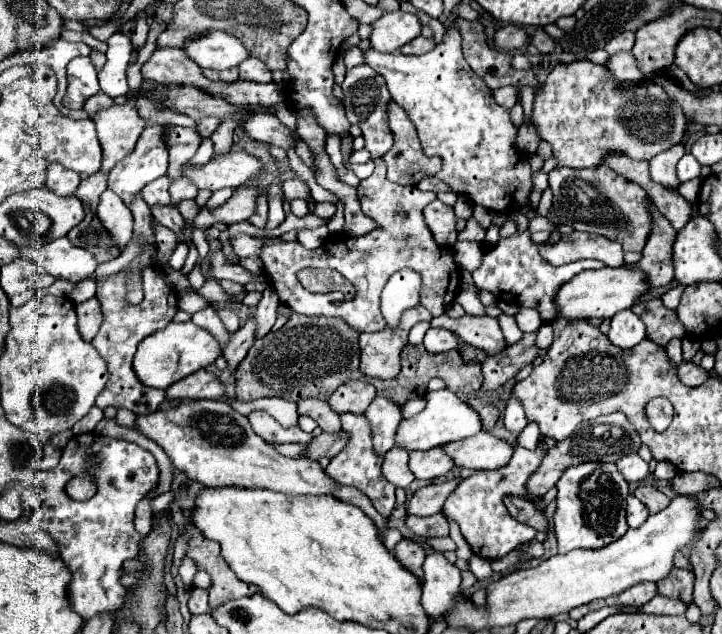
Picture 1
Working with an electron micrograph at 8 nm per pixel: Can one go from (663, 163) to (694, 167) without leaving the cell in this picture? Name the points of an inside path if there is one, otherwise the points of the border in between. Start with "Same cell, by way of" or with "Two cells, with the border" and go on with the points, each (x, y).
Two cells, with the border (681, 183), (681, 180), (678, 178), (677, 175), (677, 165), (681, 159), (686, 157)

